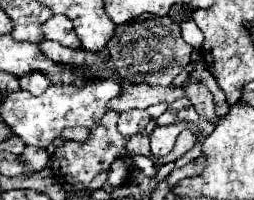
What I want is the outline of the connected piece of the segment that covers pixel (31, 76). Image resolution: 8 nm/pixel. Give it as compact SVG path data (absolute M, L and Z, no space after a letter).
M29 71L25 73L25 77L21 77L21 89L31 91L33 95L41 95L49 85L49 77L45 77L45 73L41 71Z

